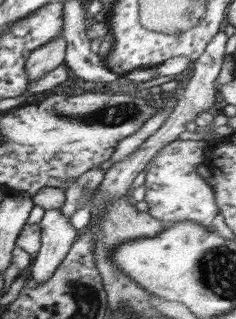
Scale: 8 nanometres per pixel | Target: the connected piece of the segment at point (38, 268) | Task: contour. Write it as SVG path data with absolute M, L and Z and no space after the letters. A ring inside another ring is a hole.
M61 209L46 210L42 229L41 249L30 263L30 275L44 284L55 275L57 268L68 256L73 244L78 240L80 231L71 225L69 217Z

